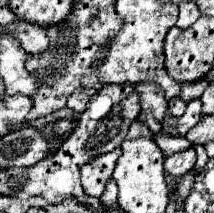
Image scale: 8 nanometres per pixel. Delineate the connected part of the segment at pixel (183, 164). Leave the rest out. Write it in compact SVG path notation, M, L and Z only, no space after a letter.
M193 147L165 159L165 171L171 173L173 177L181 177L181 175L189 173L193 169L193 165L195 165L195 149Z

